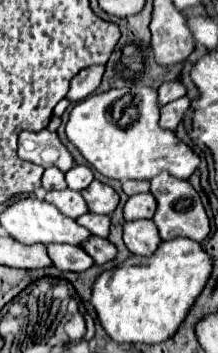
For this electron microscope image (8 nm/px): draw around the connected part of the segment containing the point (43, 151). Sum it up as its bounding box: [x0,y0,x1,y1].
[18,129,74,173]

